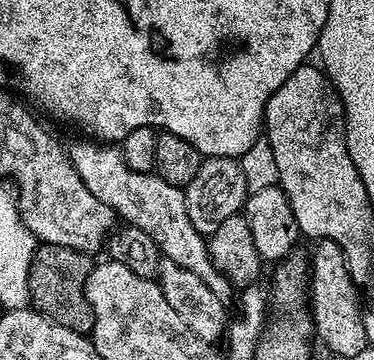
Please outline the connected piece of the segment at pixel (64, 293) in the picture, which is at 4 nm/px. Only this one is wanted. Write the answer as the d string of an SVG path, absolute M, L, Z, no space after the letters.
M40 244L35 251L29 271L30 308L41 315L69 327L73 331L87 335L93 327L93 313L85 299L85 283L89 279L93 261L88 254L73 251L69 247Z

